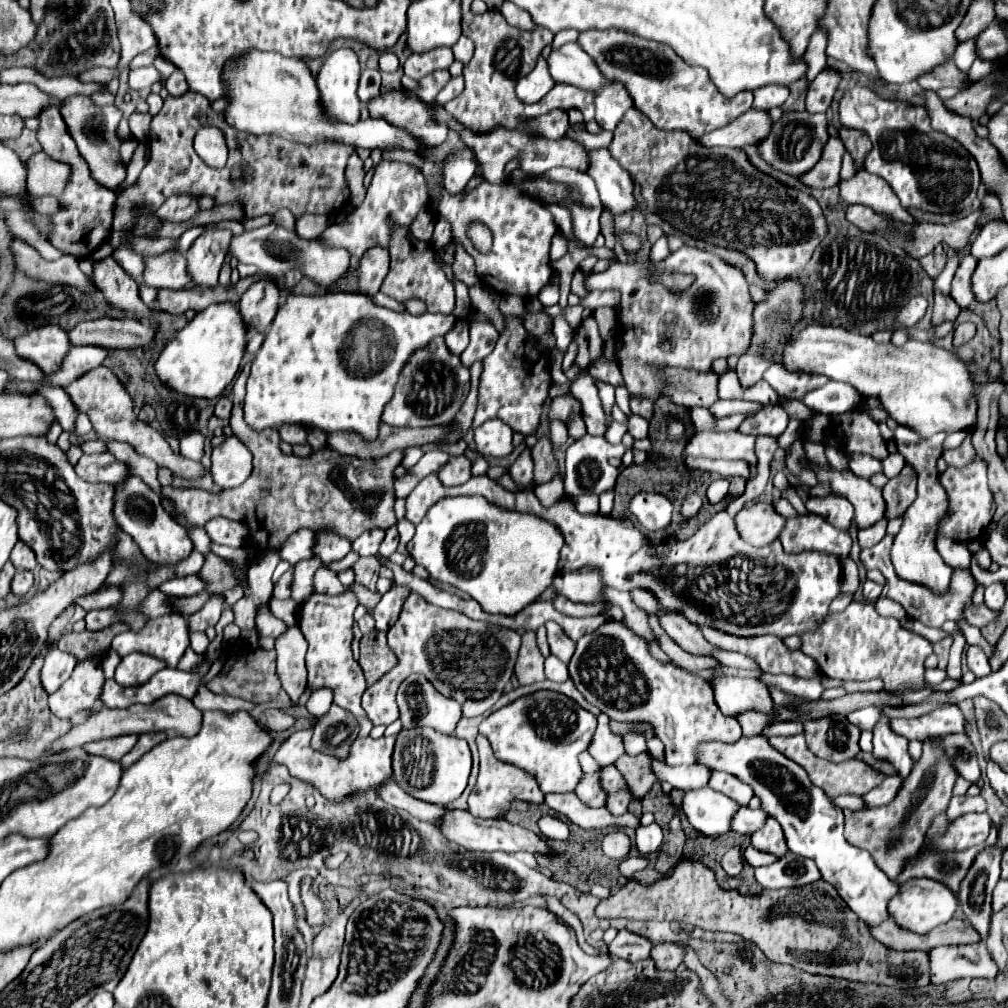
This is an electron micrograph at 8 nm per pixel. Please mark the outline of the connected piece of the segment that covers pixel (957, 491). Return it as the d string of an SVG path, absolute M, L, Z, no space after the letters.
M975 456L971 460L971 466L963 466L963 470L955 470L953 466L949 466L939 476L939 482L947 490L949 508L947 508L947 514L939 520L937 534L947 536L957 542L969 542L977 538L979 534L983 534L995 512L993 494L987 486L987 462L981 456Z

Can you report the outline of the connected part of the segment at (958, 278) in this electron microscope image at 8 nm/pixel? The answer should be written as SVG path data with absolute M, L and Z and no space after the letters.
M965 254L951 284L951 296L963 308L975 302L975 294L971 294L971 274L975 272L977 264L979 264L977 258L971 258L971 254Z

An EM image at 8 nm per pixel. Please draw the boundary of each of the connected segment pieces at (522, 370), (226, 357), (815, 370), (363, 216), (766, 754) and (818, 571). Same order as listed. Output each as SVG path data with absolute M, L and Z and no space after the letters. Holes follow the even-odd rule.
M503 318L505 330L499 334L495 350L483 360L483 374L479 382L479 408L473 420L473 428L481 426L485 420L499 418L513 430L527 436L533 434L539 426L541 404L547 400L551 388L551 362L549 354L543 354L543 350L535 346L535 336L523 330L523 322L519 322L519 318Z
M213 304L177 332L155 360L155 374L161 384L177 394L193 398L217 398L235 378L245 354L245 326L235 304Z
M813 324L807 326L801 334L795 336L795 340L789 340L783 352L783 362L789 370L803 370L811 374L823 374L831 380L841 380L851 386L855 386L861 396L879 396L881 404L887 408L891 418L895 418L899 424L905 424L913 428L915 432L927 436L935 434L939 430L961 430L969 428L977 420L977 398L973 394L973 380L963 364L953 352L941 350L929 342L917 342L909 340L901 348L889 344L877 344L869 336L851 334L849 330L841 330L839 326L821 326Z
M381 160L375 168L371 186L367 188L367 198L355 210L355 214L347 222L327 226L319 234L319 242L327 242L327 246L335 246L335 248L347 248L351 252L351 266L347 272L347 280L343 280L333 292L341 292L341 290L355 292L357 288L355 288L353 272L357 268L361 254L375 244L389 244L391 226L411 226L411 222L415 220L415 216L425 204L427 204L427 180L423 172L413 164Z
M762 734L741 737L737 744L703 744L699 746L699 762L711 770L735 774L747 782L755 796L761 798L761 808L779 820L783 826L789 852L813 858L823 880L833 884L847 906L869 926L877 926L891 918L887 904L897 894L899 884L889 880L875 860L865 850L851 846L843 836L843 812L837 808L821 788L817 788L807 772L787 756L779 754Z
M435 472L423 478L405 499L405 518L417 525L433 502L457 494L479 494L497 506L539 514L541 518L557 524L565 536L565 546L559 558L561 574L591 564L599 569L604 586L627 591L639 586L649 588L665 606L679 610L689 622L709 624L727 634L773 634L779 638L805 634L823 622L823 614L827 614L831 600L839 594L839 558L815 550L785 554L781 542L755 548L737 538L739 534L733 530L735 522L725 510L717 512L689 540L667 540L665 546L655 548L647 536L635 528L629 528L621 518L577 512L575 502L569 496L557 500L551 508L545 508L533 492L509 492L487 474L473 476L461 486L443 486ZM717 530L725 532L719 532L717 536ZM673 578L683 582L681 590L673 588Z

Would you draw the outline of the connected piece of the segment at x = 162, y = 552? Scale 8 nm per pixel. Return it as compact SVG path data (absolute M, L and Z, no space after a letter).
M129 476L123 486L119 486L119 490L115 492L115 520L121 526L123 532L127 532L141 548L141 552L151 560L157 562L161 566L165 564L177 564L181 560L185 560L191 550L193 544L187 538L187 530L183 526L179 526L161 506L159 496L139 478L139 476Z

